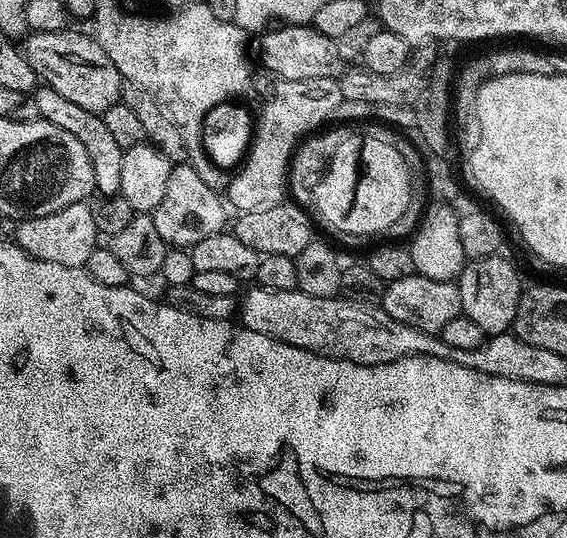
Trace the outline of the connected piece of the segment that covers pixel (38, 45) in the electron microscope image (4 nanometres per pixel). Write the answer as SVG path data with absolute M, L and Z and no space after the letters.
M37 32L23 41L22 51L37 77L47 87L53 88L62 98L74 102L74 106L82 106L82 110L90 110L103 114L110 106L121 103L122 77L118 66L110 62L106 50L91 35L83 36L80 32Z

